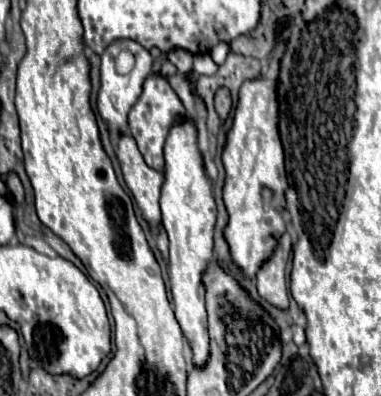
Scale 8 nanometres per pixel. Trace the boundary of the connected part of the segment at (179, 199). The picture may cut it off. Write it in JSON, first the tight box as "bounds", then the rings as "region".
{"bounds":[161,120,217,366],"region":[[[191,120],[175,122],[165,142],[165,184],[161,190],[161,214],[163,228],[169,236],[169,272],[175,316],[189,342],[193,362],[203,366],[203,362],[209,358],[209,334],[201,278],[209,266],[209,260],[213,258],[213,226],[217,208],[211,196],[203,158],[197,148],[197,128]]]}

